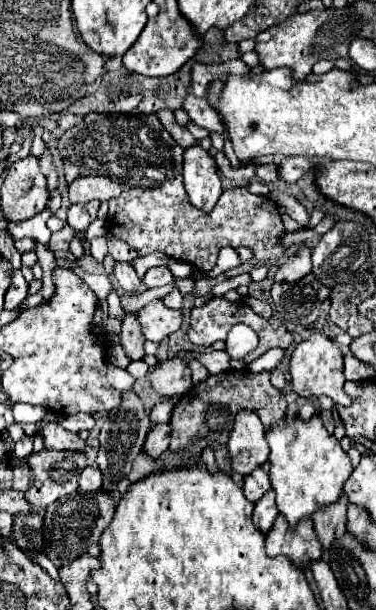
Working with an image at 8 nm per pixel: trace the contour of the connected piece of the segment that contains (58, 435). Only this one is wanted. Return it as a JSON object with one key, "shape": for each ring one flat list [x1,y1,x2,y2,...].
{"shape":[[58,423,44,425,42,427,42,435,44,435,46,449,50,449,50,451,76,451,76,453,84,453,84,449,86,449,86,443,76,433,66,431]]}

